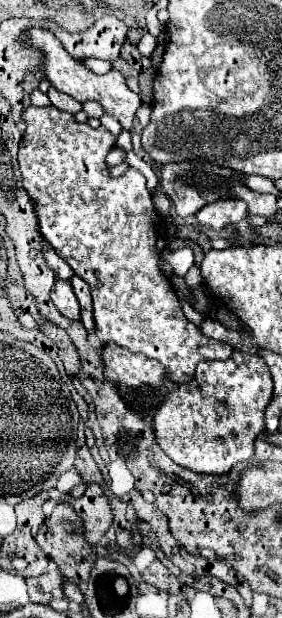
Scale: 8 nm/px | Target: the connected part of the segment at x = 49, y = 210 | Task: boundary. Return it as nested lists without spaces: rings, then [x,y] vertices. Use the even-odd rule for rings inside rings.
[[[28,106],[22,110],[22,120],[26,124],[26,130],[20,140],[18,162],[24,178],[24,188],[28,196],[36,202],[34,208],[44,240],[68,262],[74,274],[92,288],[96,334],[100,342],[108,344],[110,340],[114,340],[118,346],[134,354],[142,352],[148,358],[160,360],[168,368],[168,378],[178,384],[192,382],[194,370],[200,362],[228,360],[232,356],[232,348],[224,342],[206,338],[192,322],[186,320],[172,290],[172,284],[158,266],[168,236],[166,224],[156,212],[152,194],[146,188],[146,178],[133,167],[120,177],[108,174],[104,158],[112,150],[116,136],[112,136],[104,128],[92,130],[88,124],[78,124],[72,114],[62,112],[54,106]]]

